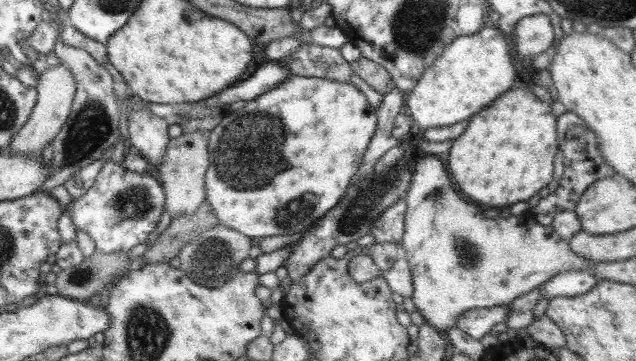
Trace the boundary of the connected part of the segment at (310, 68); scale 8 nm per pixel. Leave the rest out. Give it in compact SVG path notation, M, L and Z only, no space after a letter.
M302 43L296 52L278 62L287 65L291 75L317 76L355 85L375 108L378 108L383 100L383 94L371 88L351 70L350 64L341 56L339 48Z

